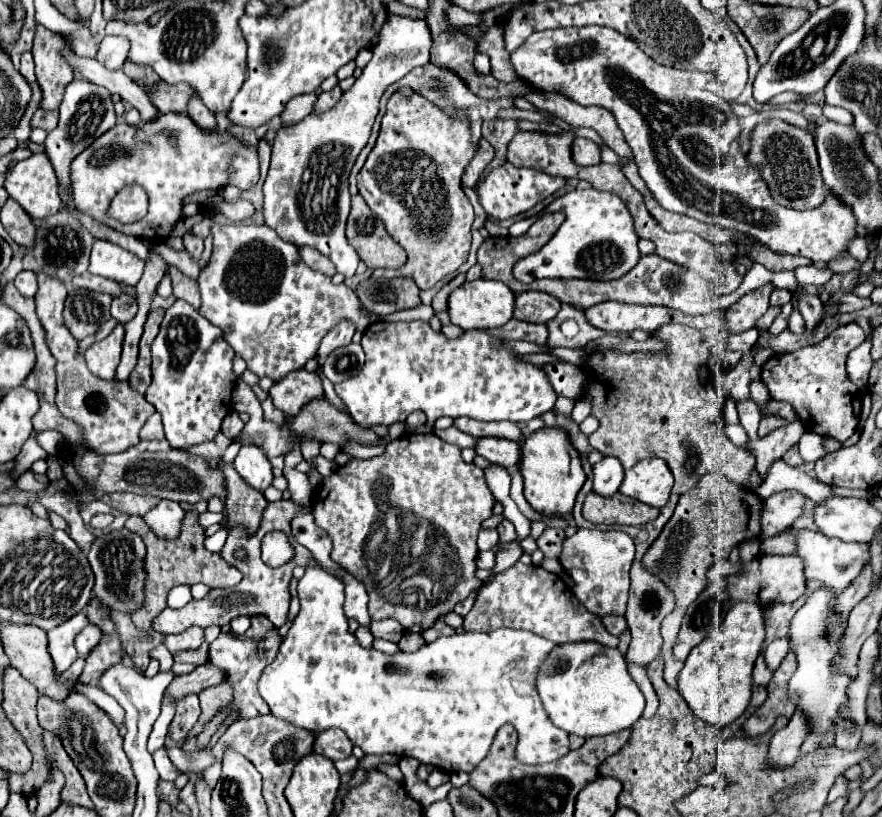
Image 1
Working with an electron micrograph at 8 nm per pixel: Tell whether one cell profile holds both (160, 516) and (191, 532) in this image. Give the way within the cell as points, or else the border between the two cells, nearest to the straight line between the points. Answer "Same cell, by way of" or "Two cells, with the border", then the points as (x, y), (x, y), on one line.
Two cells, with the border (142, 517), (142, 520), (152, 529), (152, 532), (156, 533), (156, 536), (159, 536), (161, 539), (175, 540), (181, 534), (185, 513)

